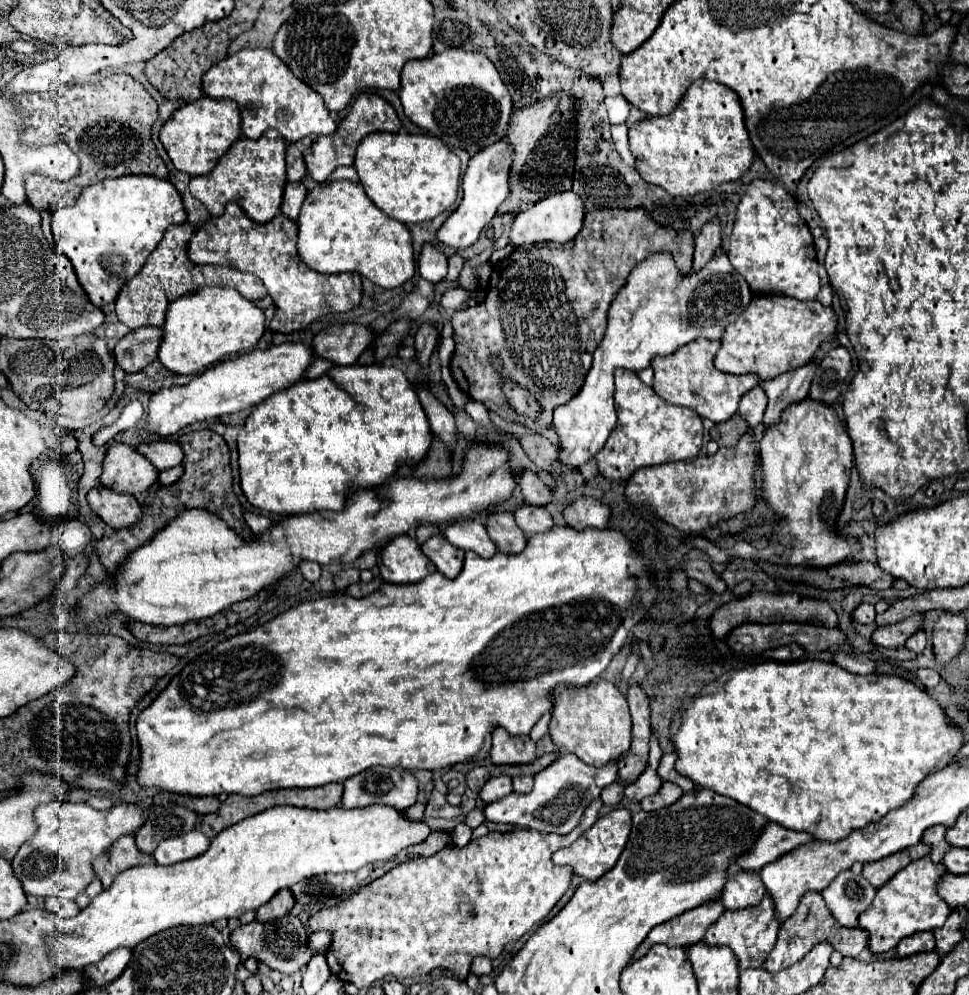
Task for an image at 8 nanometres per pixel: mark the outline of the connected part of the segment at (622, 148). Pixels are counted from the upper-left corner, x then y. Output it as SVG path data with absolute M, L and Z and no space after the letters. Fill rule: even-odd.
M624 123L612 125L612 139L614 139L616 149L618 149L618 153L622 155L622 159L624 159L630 167L634 167L634 157L632 157L630 149L628 149L628 127L626 127Z

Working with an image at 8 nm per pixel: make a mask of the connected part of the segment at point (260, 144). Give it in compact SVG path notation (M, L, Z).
M268 129L260 139L246 139L240 137L230 151L220 159L220 163L208 173L208 175L200 175L200 177L192 177L190 181L190 193L200 199L206 209L210 211L210 215L222 215L224 207L228 201L236 201L240 205L240 209L256 223L266 223L270 219L274 219L280 211L280 203L282 203L282 193L284 193L284 185L286 185L286 141L284 137L276 131L276 129Z

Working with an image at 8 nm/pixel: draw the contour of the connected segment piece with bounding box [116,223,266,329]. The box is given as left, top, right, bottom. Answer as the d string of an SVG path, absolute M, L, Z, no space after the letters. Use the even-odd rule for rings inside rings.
M192 223L168 227L162 241L158 243L158 247L146 259L144 267L122 285L122 289L116 297L116 315L126 327L130 327L130 329L138 329L142 325L162 327L168 305L174 299L182 297L186 291L196 291L204 285L232 287L250 301L260 301L266 297L264 283L256 275L242 273L232 267L220 267L220 265L194 265L190 259L186 259L188 257L186 245L188 245L190 237L196 233L196 229L198 229L198 225L192 225Z

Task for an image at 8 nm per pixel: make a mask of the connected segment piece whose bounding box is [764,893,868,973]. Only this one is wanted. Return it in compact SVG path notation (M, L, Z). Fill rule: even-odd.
M806 893L792 917L788 917L778 933L778 941L772 949L772 953L766 957L764 967L772 973L778 973L796 961L800 961L816 943L830 943L836 951L840 951L844 957L858 957L858 953L868 945L868 933L860 927L842 927L832 917L830 909L824 905L824 899L820 893Z

